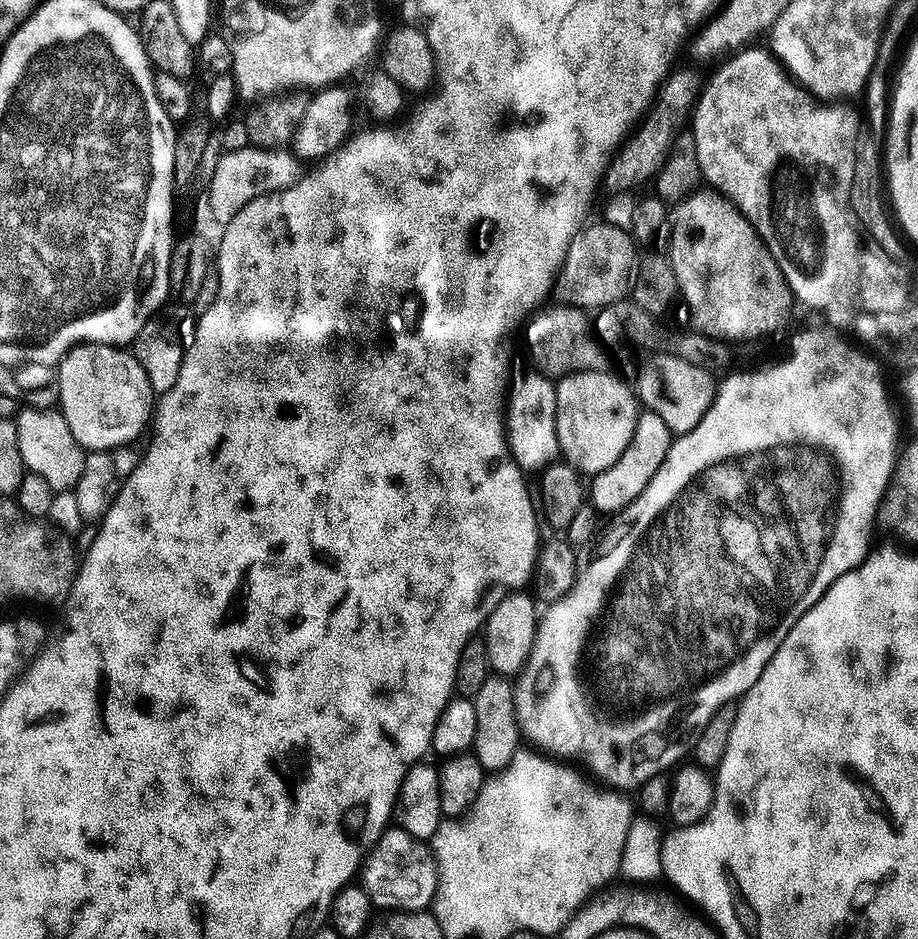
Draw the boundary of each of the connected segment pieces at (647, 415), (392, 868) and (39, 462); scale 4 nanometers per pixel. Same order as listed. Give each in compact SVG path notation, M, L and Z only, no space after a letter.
M644 410L636 417L634 426L634 438L630 438L630 446L622 450L622 458L614 462L606 470L602 470L590 480L590 504L597 513L615 514L623 510L627 504L634 502L638 494L642 492L650 482L650 478L658 472L658 466L666 458L674 439L674 434L662 422L662 418L656 412Z
M389 826L364 857L362 886L380 910L418 912L431 905L436 893L436 859L425 841L415 840L399 826Z
M21 407L14 417L17 430L18 451L27 471L38 474L50 482L55 492L75 489L78 478L82 478L85 449L70 434L64 413L46 408Z

